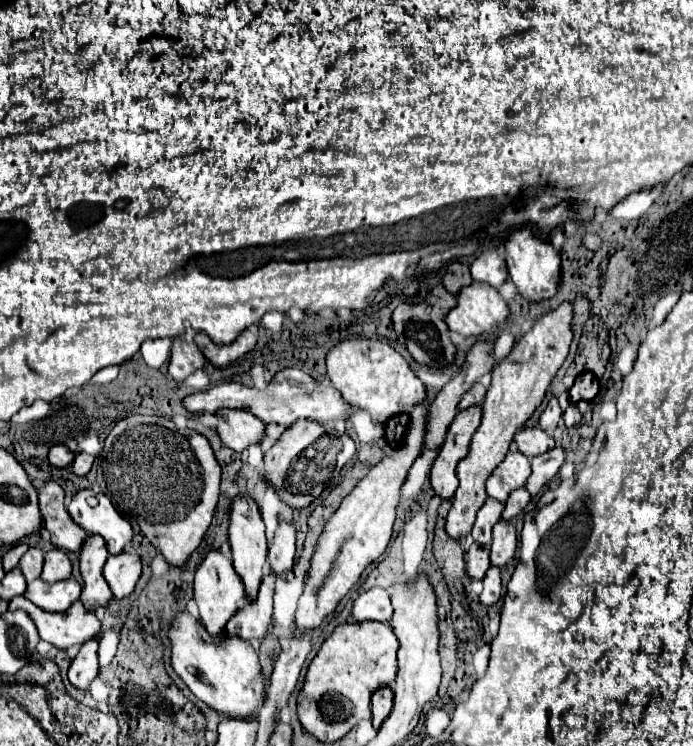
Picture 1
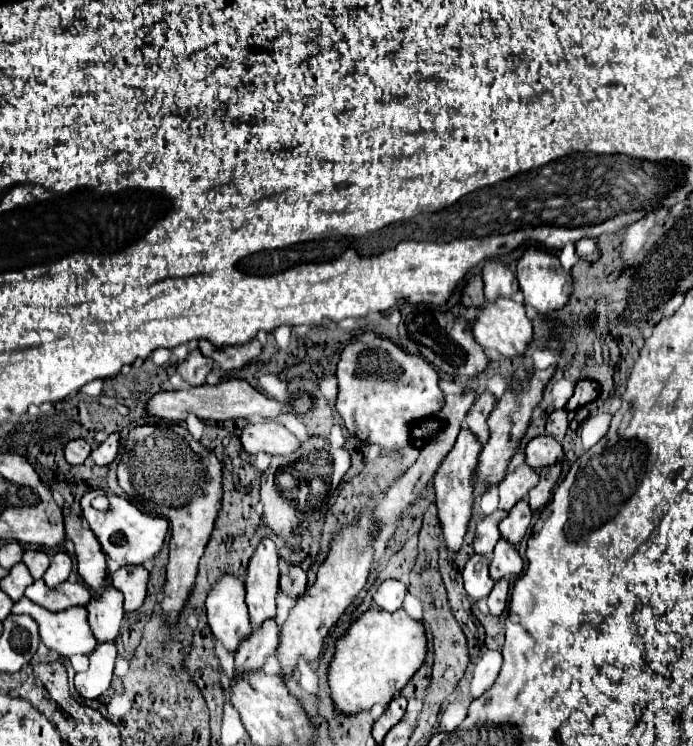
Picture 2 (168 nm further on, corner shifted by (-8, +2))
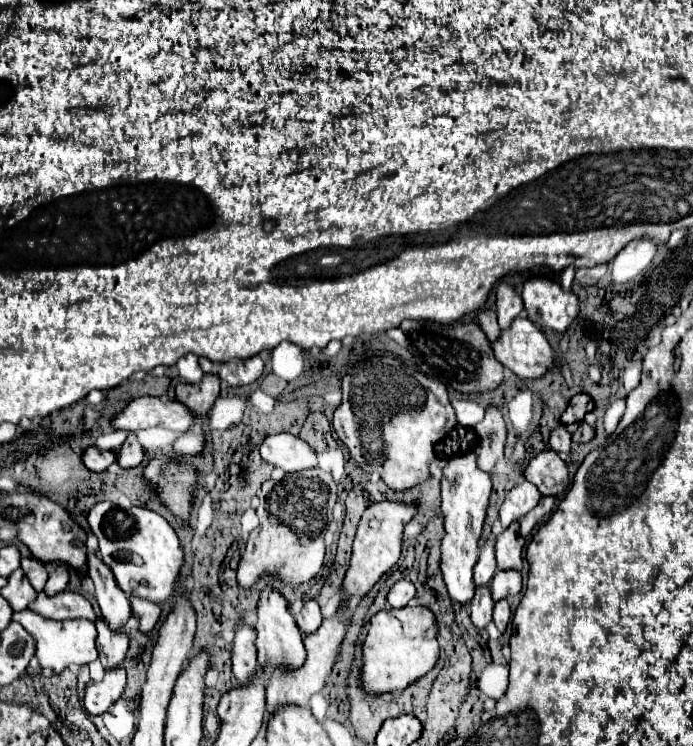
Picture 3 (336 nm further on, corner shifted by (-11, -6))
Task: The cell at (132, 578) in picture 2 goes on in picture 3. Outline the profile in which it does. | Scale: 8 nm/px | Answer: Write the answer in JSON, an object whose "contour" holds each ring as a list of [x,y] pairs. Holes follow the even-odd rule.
{"contour":[[[127,597],[129,603],[131,603],[131,611],[133,611],[133,617],[139,621],[139,631],[143,633],[151,633],[159,615],[161,615],[161,609],[159,605],[151,603],[151,601],[143,601],[141,597]]]}

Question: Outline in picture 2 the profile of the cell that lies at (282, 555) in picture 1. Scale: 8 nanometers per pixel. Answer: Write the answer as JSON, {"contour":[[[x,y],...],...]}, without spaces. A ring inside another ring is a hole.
{"contour":[[[290,565],[290,573],[282,575],[282,591],[288,593],[292,599],[298,599],[306,591],[306,573],[298,565]]]}

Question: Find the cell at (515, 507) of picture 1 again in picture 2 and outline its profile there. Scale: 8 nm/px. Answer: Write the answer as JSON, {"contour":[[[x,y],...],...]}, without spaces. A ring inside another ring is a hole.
{"contour":[[[518,501],[510,509],[508,517],[498,525],[502,539],[506,539],[510,545],[518,545],[528,529],[528,525],[530,525],[530,519],[532,519],[532,511],[528,509],[528,503]]]}

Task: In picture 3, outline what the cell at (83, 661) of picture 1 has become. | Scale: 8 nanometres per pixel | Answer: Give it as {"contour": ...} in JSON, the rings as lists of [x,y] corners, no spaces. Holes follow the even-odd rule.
{"contour":[[[117,665],[115,669],[105,671],[105,677],[101,681],[89,681],[85,685],[85,711],[91,715],[101,715],[109,709],[111,703],[115,703],[125,689],[125,669],[123,665]]]}

